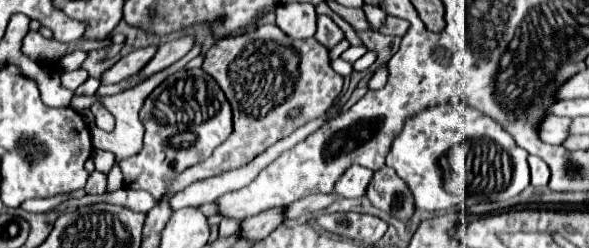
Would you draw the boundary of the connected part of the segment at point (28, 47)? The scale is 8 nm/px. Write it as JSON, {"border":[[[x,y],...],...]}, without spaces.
{"border":[[[29,31],[23,39],[23,45],[21,45],[21,51],[23,55],[27,55],[31,61],[35,63],[41,63],[41,65],[47,65],[47,63],[53,63],[55,57],[61,57],[63,53],[73,53],[77,49],[83,49],[83,51],[93,51],[93,49],[99,49],[99,47],[105,47],[105,45],[111,45],[109,39],[103,39],[103,41],[87,41],[87,39],[79,39],[75,43],[59,43],[55,39],[45,39],[39,31]]]}

